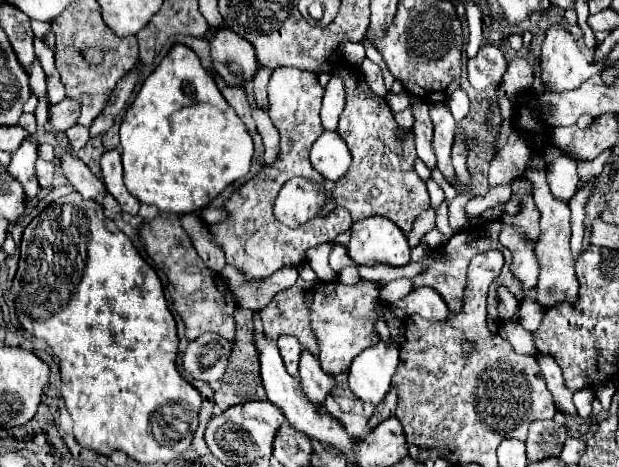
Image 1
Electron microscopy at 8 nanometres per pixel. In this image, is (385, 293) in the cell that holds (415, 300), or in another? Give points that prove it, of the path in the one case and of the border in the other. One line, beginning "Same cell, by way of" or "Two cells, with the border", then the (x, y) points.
Two cells, with the border (388, 306), (389, 304), (395, 303), (396, 301), (399, 301), (400, 299), (406, 297), (406, 295), (408, 295), (408, 293), (412, 291), (413, 287)

